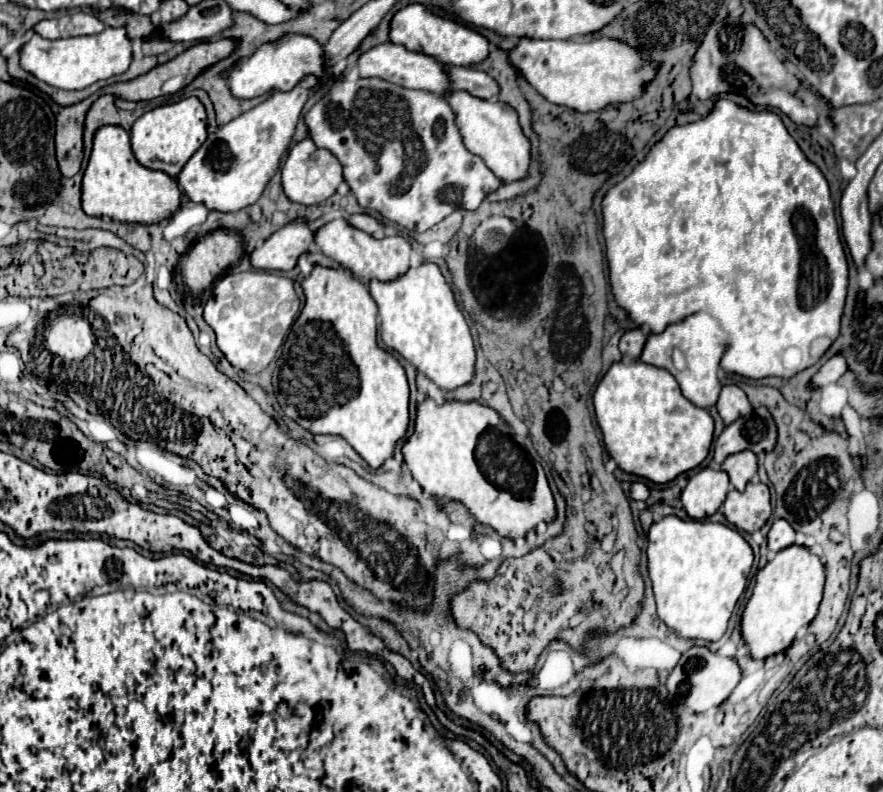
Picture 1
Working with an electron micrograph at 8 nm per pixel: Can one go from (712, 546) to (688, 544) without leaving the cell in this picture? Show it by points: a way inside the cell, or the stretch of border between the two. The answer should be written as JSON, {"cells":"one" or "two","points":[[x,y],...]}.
{"cells":"one","points":[[700,547]]}

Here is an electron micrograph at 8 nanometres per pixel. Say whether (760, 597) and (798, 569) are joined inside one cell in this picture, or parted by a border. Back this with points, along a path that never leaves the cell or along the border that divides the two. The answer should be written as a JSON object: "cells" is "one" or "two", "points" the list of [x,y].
{"cells":"one","points":[[784,590]]}

